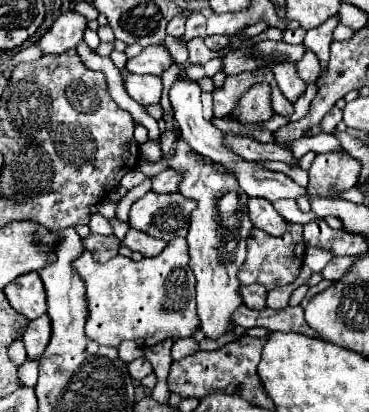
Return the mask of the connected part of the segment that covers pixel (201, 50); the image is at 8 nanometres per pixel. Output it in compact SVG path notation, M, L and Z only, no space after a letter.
M193 38L193 40L189 40L189 42L187 42L187 48L189 48L189 60L191 60L193 64L205 64L207 60L215 57L223 58L228 52L234 49L233 46L229 45L219 52L214 52L205 46L203 38Z

